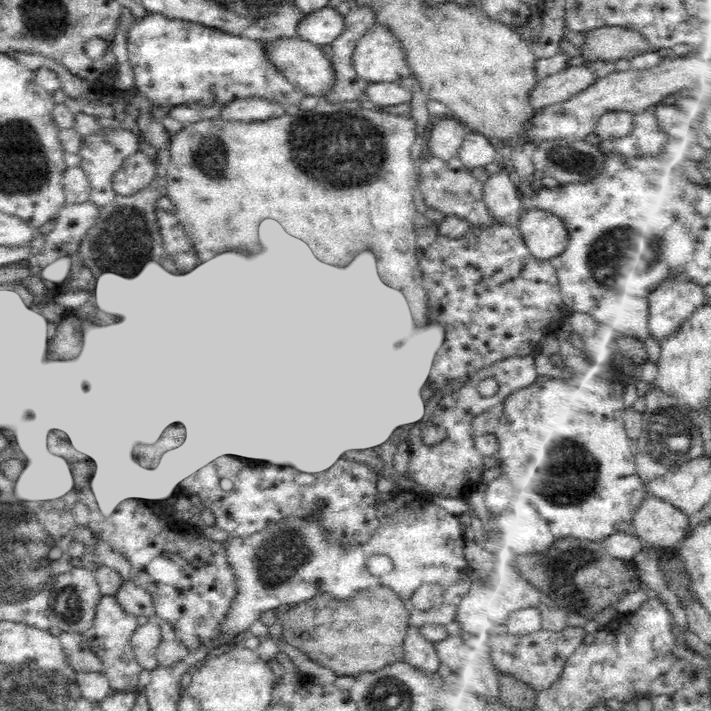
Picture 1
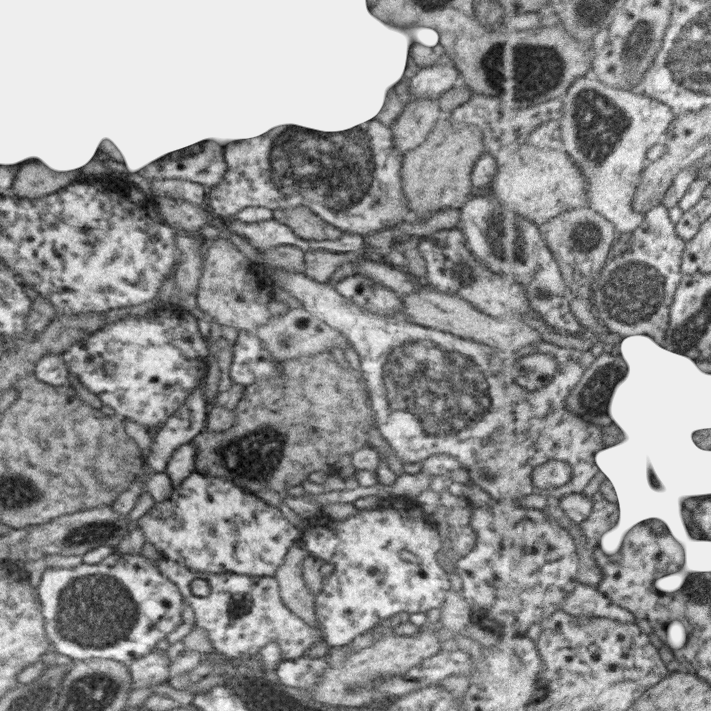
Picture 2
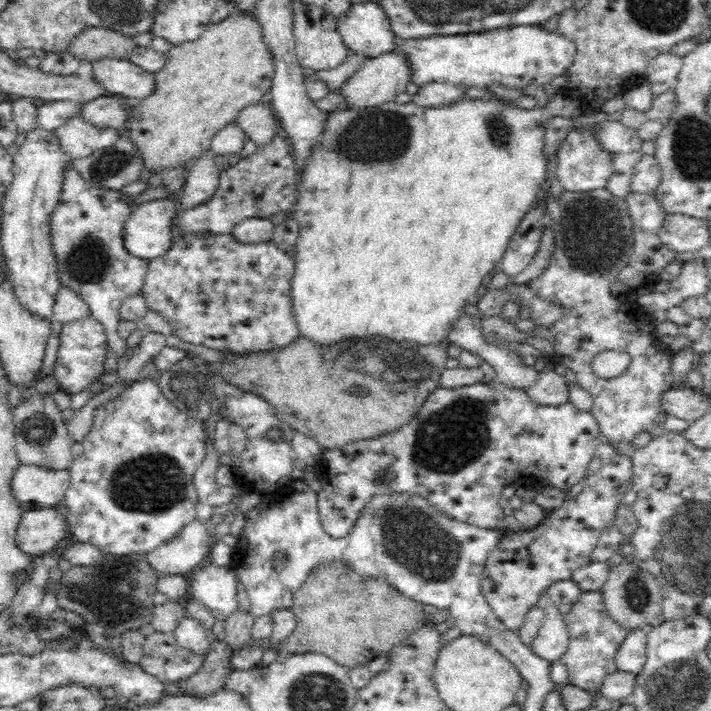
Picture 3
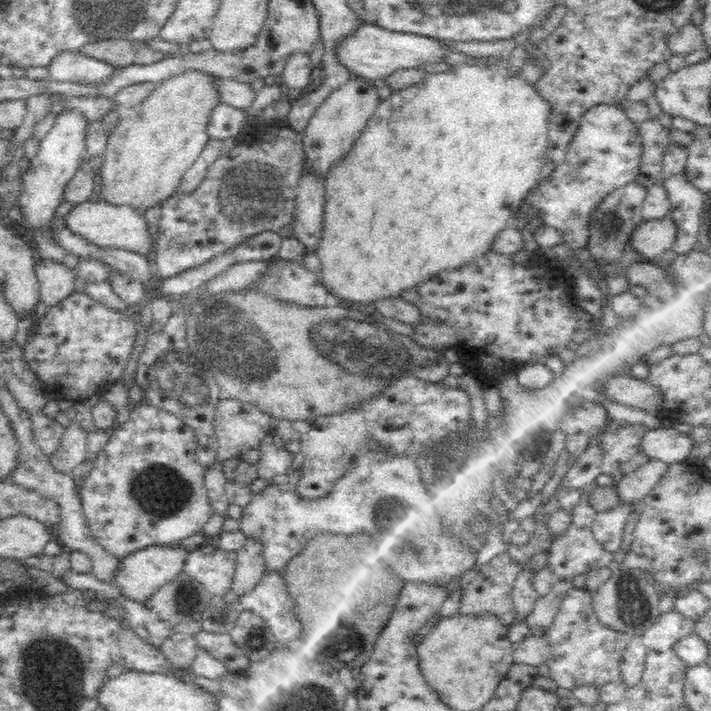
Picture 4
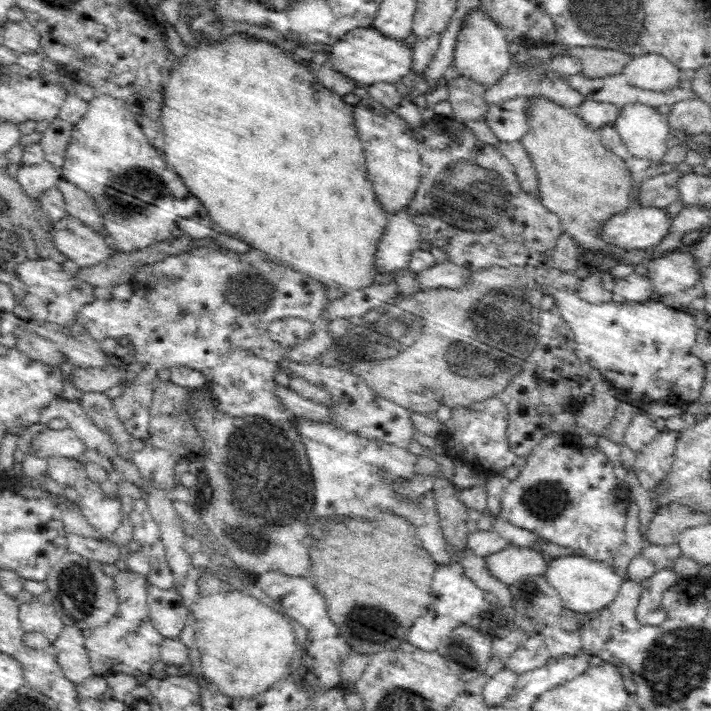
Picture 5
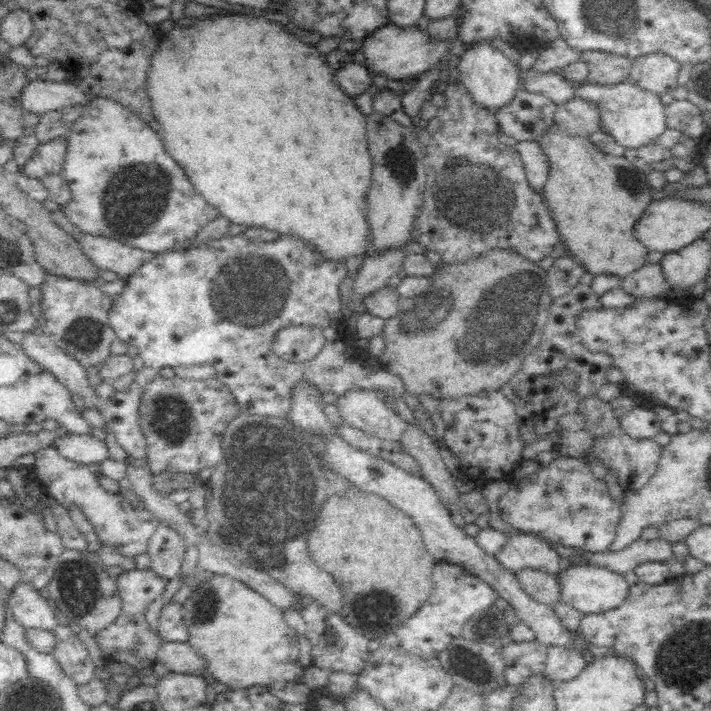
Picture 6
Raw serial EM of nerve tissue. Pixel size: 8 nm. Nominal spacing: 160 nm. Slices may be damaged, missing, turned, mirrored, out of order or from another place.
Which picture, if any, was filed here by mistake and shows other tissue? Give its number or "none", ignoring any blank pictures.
2

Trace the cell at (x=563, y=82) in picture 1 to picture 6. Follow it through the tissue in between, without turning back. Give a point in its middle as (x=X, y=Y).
(x=658, y=73)

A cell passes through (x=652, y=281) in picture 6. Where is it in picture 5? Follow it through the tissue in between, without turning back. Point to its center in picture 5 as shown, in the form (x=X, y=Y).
(x=633, y=288)

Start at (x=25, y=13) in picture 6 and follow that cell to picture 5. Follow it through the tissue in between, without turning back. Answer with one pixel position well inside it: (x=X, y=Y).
(x=20, y=36)

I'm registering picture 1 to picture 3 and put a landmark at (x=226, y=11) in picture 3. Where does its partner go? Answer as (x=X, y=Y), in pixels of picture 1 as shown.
(x=482, y=16)

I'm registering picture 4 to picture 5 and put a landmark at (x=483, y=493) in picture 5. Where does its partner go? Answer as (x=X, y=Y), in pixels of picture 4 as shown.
(x=232, y=489)

